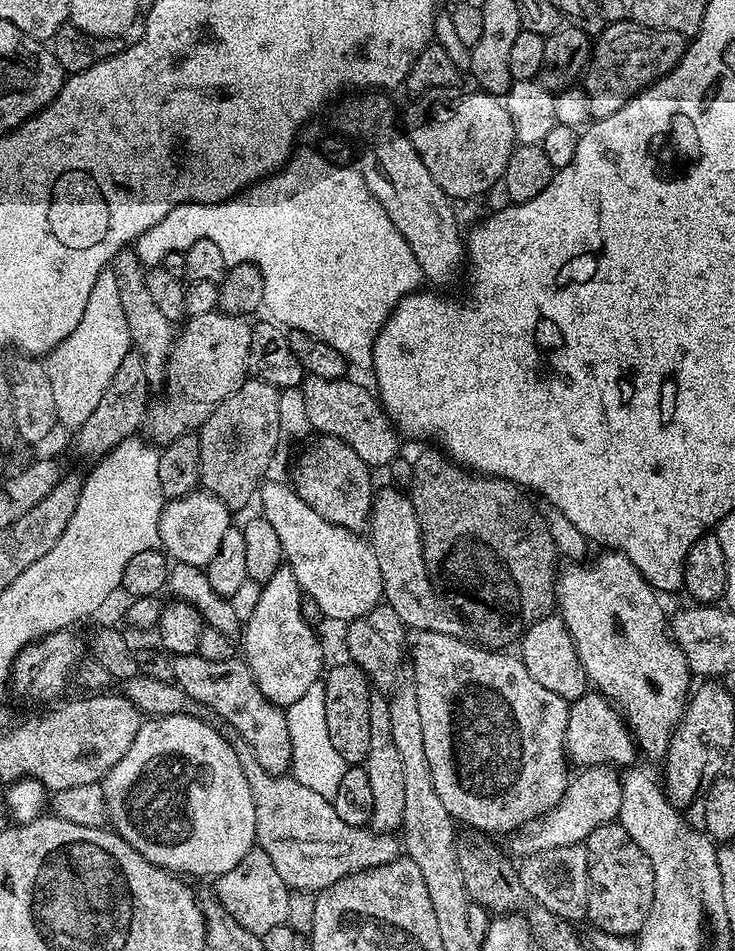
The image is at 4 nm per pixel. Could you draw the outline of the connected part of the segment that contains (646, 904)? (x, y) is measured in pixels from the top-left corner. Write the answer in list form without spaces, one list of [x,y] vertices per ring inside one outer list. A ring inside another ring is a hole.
[[[619,822],[598,826],[588,835],[588,914],[596,932],[639,934],[654,906],[654,866]]]

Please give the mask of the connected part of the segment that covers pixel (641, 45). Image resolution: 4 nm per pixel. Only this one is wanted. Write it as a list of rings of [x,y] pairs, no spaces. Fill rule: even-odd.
[[[613,20],[605,23],[600,35],[595,37],[592,57],[588,59],[582,77],[582,87],[588,96],[588,115],[592,120],[610,118],[622,110],[630,98],[644,88],[658,82],[684,57],[686,37],[674,30],[662,30],[636,24],[632,20]]]

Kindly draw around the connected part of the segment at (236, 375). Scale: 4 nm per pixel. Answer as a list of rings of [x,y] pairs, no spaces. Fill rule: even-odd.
[[[222,311],[210,314],[198,314],[188,316],[183,321],[178,335],[175,337],[172,353],[168,359],[166,369],[166,393],[168,397],[151,405],[146,417],[146,432],[149,432],[151,443],[156,446],[168,444],[171,440],[177,440],[179,436],[195,433],[214,414],[214,410],[234,390],[242,386],[244,380],[249,379],[248,355],[250,354],[250,338],[253,325],[245,317],[231,316]]]

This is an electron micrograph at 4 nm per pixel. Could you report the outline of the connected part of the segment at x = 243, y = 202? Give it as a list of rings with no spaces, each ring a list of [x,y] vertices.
[[[302,148],[293,151],[283,168],[273,172],[270,176],[265,176],[263,180],[253,184],[239,196],[223,200],[221,204],[179,204],[174,206],[174,210],[170,210],[170,214],[166,214],[166,218],[162,218],[162,222],[158,222],[158,226],[150,226],[150,230],[146,230],[136,239],[134,247],[140,263],[144,265],[145,269],[149,269],[157,267],[163,262],[166,254],[194,246],[194,242],[199,240],[215,242],[218,245],[218,250],[222,250],[222,258],[226,258],[228,265],[253,264],[262,270],[264,279],[263,307],[266,312],[268,308],[269,314],[272,315],[269,317],[275,323],[288,330],[305,332],[334,346],[334,350],[338,350],[338,354],[345,356],[353,369],[365,368],[368,370],[372,366],[372,351],[376,336],[382,330],[386,318],[390,318],[390,314],[402,298],[406,298],[410,292],[417,291],[421,287],[424,275],[418,266],[418,258],[414,258],[414,250],[410,250],[406,238],[402,238],[402,234],[398,234],[394,222],[390,222],[390,218],[386,214],[386,210],[382,210],[378,198],[374,198],[374,194],[370,194],[359,167],[331,164],[327,158],[320,155],[319,151],[312,149],[311,152],[308,148]]]

